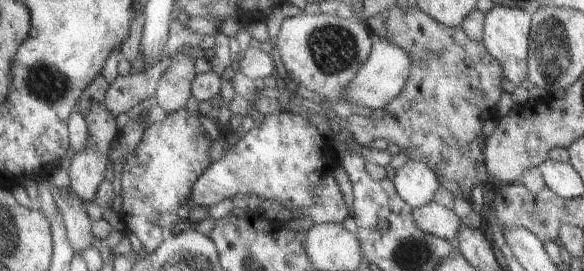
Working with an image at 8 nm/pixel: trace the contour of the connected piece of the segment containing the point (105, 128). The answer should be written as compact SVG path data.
M99 103L93 106L89 110L89 114L86 116L87 122L89 122L89 128L91 128L91 138L89 138L89 144L85 146L85 150L76 153L74 161L71 163L69 174L71 176L70 187L73 192L86 204L96 201L99 196L99 188L101 184L107 180L105 178L105 172L109 170L109 164L112 164L112 158L110 157L111 146L113 146L113 140L121 133L119 128L119 122L117 122L117 114L113 110L109 110L107 104Z

